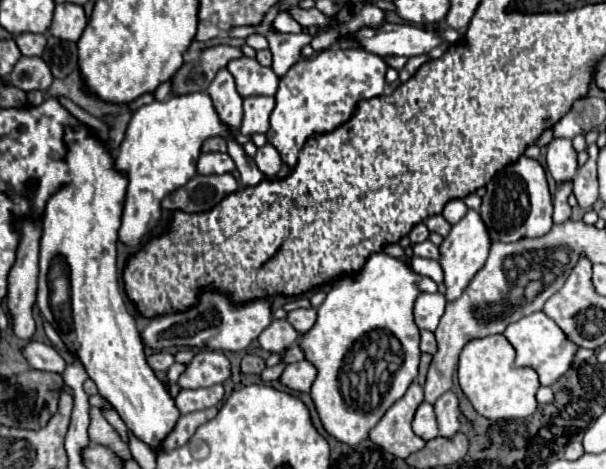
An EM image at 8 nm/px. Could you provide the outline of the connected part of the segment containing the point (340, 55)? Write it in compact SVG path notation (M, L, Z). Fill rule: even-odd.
M325 49L311 59L299 59L285 77L279 79L275 93L275 109L271 111L271 127L267 141L279 151L283 163L291 169L297 165L297 155L305 141L315 133L331 133L351 115L363 99L383 95L385 91L385 69L381 57L375 57L363 49Z

